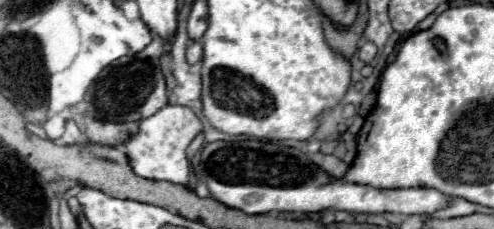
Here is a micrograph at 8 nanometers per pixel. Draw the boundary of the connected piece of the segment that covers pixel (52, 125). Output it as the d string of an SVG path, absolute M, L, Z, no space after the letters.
M61 113L51 115L51 117L45 121L45 125L43 125L47 137L49 137L49 139L59 139L59 137L63 135L63 131L65 131L65 123L67 123L67 117L65 117L65 115L61 115Z

